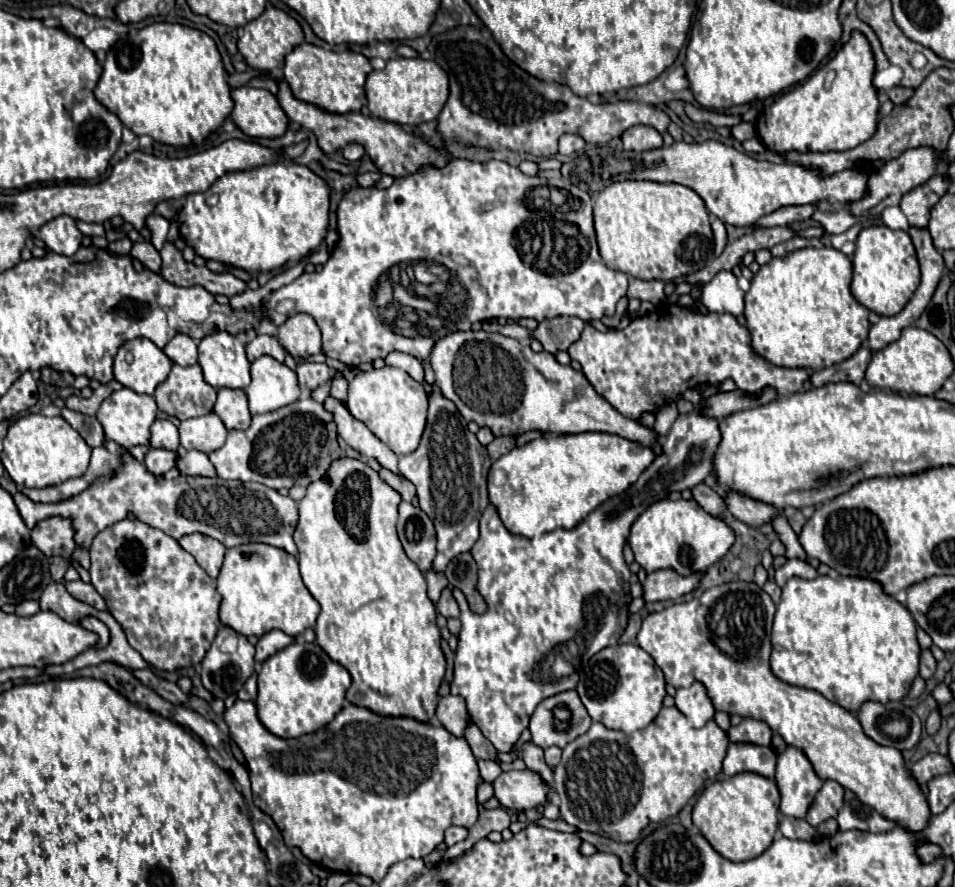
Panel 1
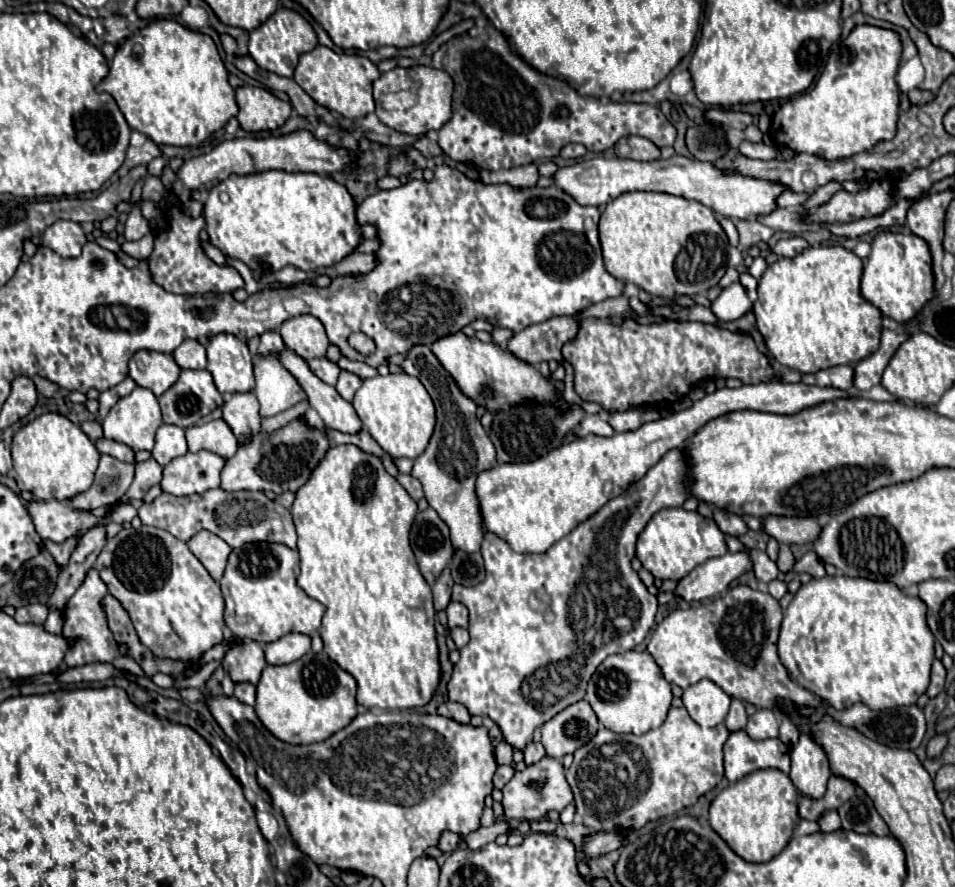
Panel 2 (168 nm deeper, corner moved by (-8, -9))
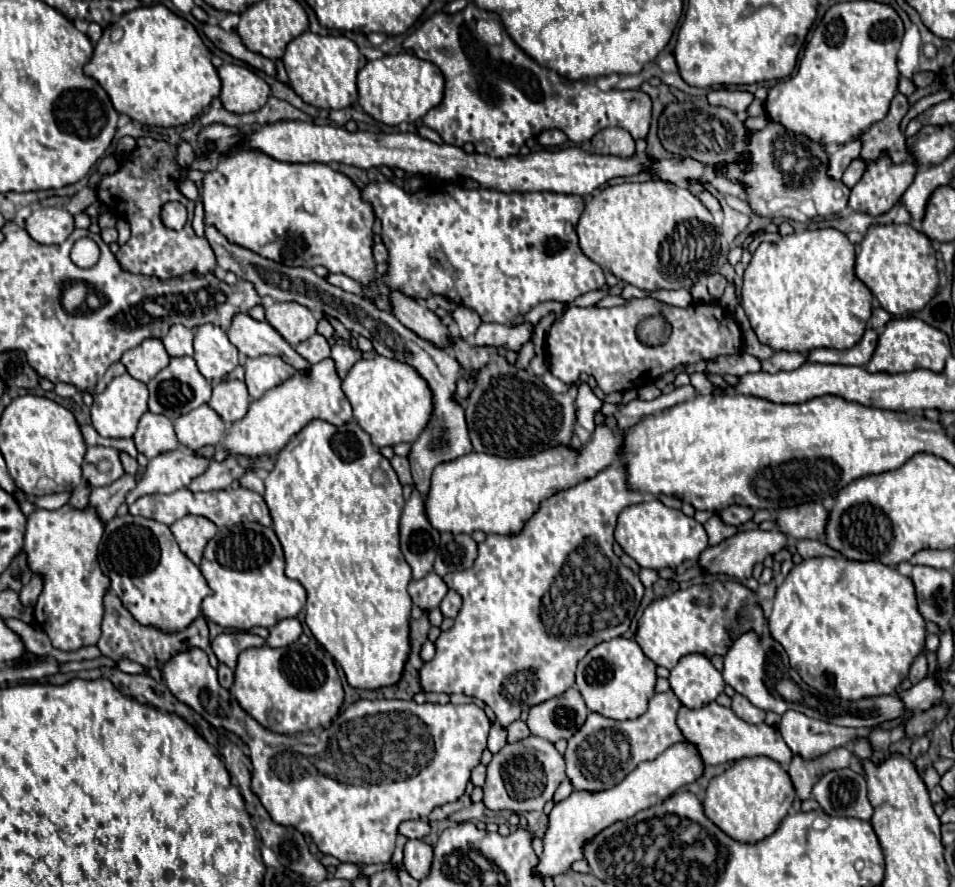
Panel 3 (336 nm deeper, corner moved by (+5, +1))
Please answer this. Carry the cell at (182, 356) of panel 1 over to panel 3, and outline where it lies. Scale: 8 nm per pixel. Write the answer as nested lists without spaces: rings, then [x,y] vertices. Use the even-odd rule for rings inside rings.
[[[175,324],[163,338],[163,344],[169,356],[193,356],[193,330]]]

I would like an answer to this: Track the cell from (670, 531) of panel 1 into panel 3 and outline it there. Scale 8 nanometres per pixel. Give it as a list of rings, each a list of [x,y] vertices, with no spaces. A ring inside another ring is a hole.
[[[645,500],[621,512],[615,528],[615,540],[641,568],[675,568],[685,560],[695,560],[709,544],[703,524],[685,516],[681,510],[669,508],[659,500]]]

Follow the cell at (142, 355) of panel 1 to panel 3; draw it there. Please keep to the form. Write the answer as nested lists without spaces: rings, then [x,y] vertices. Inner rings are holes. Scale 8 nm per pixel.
[[[149,338],[147,342],[127,350],[121,358],[121,364],[127,368],[127,372],[139,380],[139,382],[149,382],[157,372],[161,372],[167,362],[169,354],[165,352],[165,346],[161,340]]]

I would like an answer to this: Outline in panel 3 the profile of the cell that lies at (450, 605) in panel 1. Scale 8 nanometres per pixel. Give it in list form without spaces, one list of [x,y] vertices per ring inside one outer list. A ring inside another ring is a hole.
[[[449,590],[447,596],[443,598],[443,602],[441,602],[439,608],[441,608],[443,616],[447,616],[447,618],[455,618],[457,612],[459,612],[459,608],[461,608],[461,598],[459,598],[459,594],[457,594],[455,590]]]

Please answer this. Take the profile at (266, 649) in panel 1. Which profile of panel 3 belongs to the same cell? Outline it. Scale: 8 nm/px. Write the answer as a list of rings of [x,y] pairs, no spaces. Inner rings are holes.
[[[287,618],[287,620],[281,620],[277,622],[271,630],[269,630],[269,636],[265,640],[267,646],[271,648],[281,648],[281,646],[289,646],[293,642],[299,640],[301,636],[301,624],[297,618]]]

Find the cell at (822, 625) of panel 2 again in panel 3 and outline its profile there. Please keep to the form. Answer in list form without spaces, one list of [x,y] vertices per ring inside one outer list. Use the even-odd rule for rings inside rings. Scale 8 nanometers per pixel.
[[[809,558],[809,560],[803,560],[801,564],[793,566],[793,570],[785,578],[785,582],[777,588],[773,610],[771,610],[771,616],[767,618],[767,626],[769,626],[771,636],[785,648],[785,652],[789,656],[789,664],[799,672],[803,682],[807,682],[811,688],[815,688],[817,692],[821,692],[829,698],[837,696],[843,700],[861,700],[861,698],[869,698],[869,696],[883,696],[883,694],[895,692],[899,688],[899,684],[907,678],[911,662],[925,648],[925,620],[921,618],[921,614],[917,610],[917,598],[915,598],[915,588],[913,588],[911,578],[901,576],[897,572],[897,568],[883,566],[881,562],[851,562],[847,558]]]

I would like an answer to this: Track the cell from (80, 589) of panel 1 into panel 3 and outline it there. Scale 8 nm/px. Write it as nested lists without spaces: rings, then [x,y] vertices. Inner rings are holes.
[[[107,592],[103,602],[105,602],[105,616],[101,626],[103,634],[101,640],[97,642],[97,648],[101,650],[103,656],[111,658],[113,662],[125,658],[131,662],[139,662],[145,668],[163,668],[179,652],[185,652],[189,648],[201,648],[201,650],[209,648],[209,630],[203,618],[197,618],[187,630],[179,634],[159,634],[159,630],[151,626],[139,626],[139,622],[135,622],[135,618],[123,608],[121,600],[113,592]]]

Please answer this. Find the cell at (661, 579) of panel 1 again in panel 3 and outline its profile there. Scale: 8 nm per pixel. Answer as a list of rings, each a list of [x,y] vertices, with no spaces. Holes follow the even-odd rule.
[[[749,530],[749,532],[739,532],[715,546],[709,546],[707,550],[703,550],[703,554],[699,556],[697,564],[705,574],[729,574],[739,578],[741,582],[745,582],[747,578],[751,578],[753,566],[757,562],[763,562],[765,556],[773,556],[777,554],[787,542],[787,536],[779,530],[771,530],[771,532],[763,532],[763,530]]]

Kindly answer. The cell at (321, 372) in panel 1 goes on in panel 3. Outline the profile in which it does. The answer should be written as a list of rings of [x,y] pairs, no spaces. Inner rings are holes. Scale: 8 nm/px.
[[[313,334],[307,342],[301,342],[299,346],[295,346],[295,350],[309,362],[309,364],[317,364],[325,358],[329,358],[331,354],[331,346],[327,344],[327,340],[319,334]]]

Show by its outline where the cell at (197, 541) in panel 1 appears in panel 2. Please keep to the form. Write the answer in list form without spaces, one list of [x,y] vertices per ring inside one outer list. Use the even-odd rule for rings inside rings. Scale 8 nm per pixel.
[[[208,530],[198,532],[186,544],[192,550],[192,554],[202,562],[202,566],[208,570],[208,574],[214,580],[220,580],[232,548],[224,540],[220,540],[220,536],[212,534]]]

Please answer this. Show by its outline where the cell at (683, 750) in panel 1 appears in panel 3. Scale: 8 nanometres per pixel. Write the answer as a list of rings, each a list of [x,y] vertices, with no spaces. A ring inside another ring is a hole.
[[[663,692],[655,694],[649,700],[649,708],[643,716],[627,722],[615,722],[611,718],[603,718],[601,714],[591,712],[587,722],[567,740],[565,750],[565,764],[567,764],[567,778],[573,784],[573,790],[585,792],[603,792],[615,788],[627,774],[631,774],[639,762],[647,762],[663,754],[667,746],[677,742],[687,742],[681,728],[677,726],[677,712],[681,708],[679,698],[675,694]]]

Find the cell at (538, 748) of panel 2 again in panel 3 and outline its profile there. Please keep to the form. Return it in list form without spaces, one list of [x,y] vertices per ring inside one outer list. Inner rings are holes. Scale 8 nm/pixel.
[[[515,720],[511,726],[507,726],[507,742],[509,744],[515,744],[515,742],[521,742],[529,736],[529,730],[527,730],[527,724],[521,722],[521,720]]]

